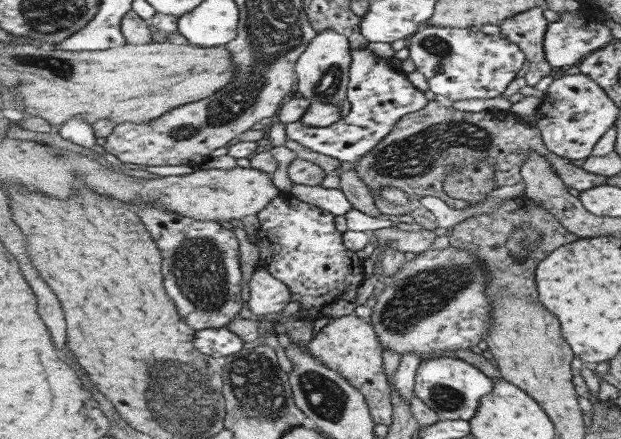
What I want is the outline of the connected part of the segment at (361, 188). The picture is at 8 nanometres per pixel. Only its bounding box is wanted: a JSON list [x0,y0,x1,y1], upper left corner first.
[336,167,386,219]

